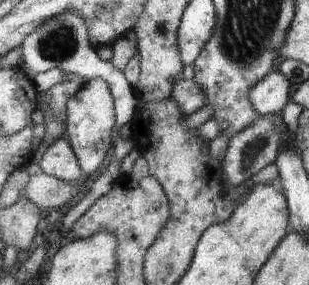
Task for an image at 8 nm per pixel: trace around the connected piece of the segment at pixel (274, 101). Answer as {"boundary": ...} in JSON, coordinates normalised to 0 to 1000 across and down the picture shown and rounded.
{"boundary":[[[883,246],[806,319],[806,358],[845,407],[900,400],[939,347],[935,312],[939,288]]]}

